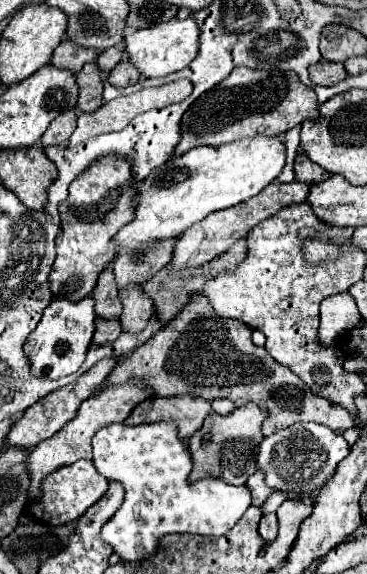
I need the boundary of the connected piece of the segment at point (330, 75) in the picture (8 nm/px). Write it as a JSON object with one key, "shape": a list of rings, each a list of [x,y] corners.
{"shape":[[[321,59],[311,65],[309,75],[315,85],[333,85],[333,83],[341,81],[343,77],[347,77],[347,71],[345,71],[343,63],[327,63],[325,59]]]}

